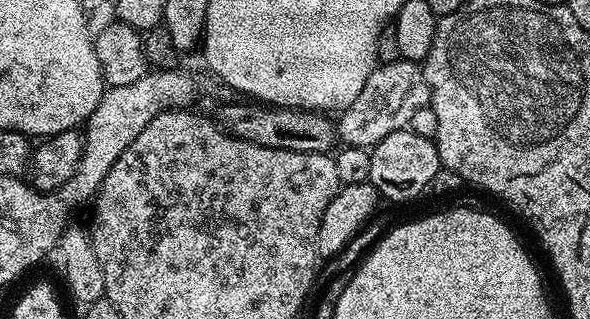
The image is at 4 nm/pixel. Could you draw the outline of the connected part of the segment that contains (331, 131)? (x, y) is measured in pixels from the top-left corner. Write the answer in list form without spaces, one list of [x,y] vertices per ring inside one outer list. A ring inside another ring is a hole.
[[[259,102],[245,103],[249,104],[225,104],[215,113],[221,127],[235,138],[275,150],[326,154],[332,153],[338,143],[337,125],[326,113],[311,108],[264,106]]]

